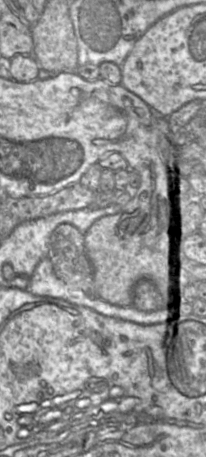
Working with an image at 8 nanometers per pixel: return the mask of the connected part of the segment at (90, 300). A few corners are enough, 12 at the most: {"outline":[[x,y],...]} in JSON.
{"outline":[[47,257],[30,277],[26,290],[64,299],[103,316],[140,325],[184,314],[187,299],[142,312],[109,304],[70,287],[55,275]]}

